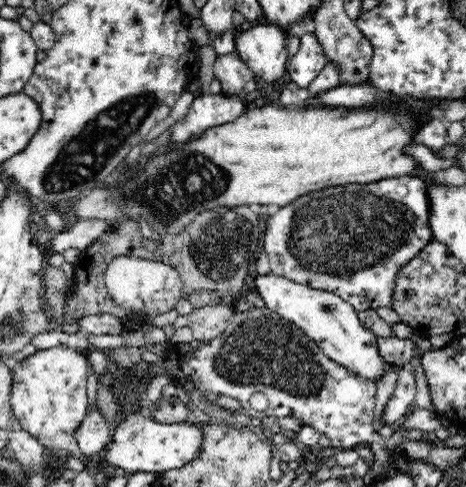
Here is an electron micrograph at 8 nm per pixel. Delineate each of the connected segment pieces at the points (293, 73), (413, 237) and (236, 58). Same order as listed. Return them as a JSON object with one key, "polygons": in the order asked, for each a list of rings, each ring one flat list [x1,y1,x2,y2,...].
{"polygons":[[[314,33,304,34,300,42,299,50,288,60,287,72,291,82,300,88,308,88,325,67,327,56]],[[411,175,366,185,332,186,306,194,279,207,266,221,264,249,270,259,271,273,296,284,337,294,357,311,393,306,398,270,434,241,430,229,430,201,428,184]],[[238,51,218,55,213,72,221,84,221,93,226,96,237,96,243,93,246,82,256,78,251,68,242,61]]]}

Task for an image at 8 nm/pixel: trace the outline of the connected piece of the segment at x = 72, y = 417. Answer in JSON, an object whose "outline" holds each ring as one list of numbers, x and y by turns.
{"outline":[[67,345,38,349,23,360,12,363,12,390,9,399,12,412,26,432,43,443,45,448,63,450,76,459,81,459,83,463,87,456,80,451,74,434,88,412,86,381,90,369,86,353]]}

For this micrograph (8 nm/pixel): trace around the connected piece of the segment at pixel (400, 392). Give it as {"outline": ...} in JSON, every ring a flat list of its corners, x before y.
{"outline":[[397,367,398,380,396,381,396,388,394,393,384,408,384,418,386,425,391,426,406,416,406,412,411,410,412,405,415,404,416,395,416,380,414,379,413,369,410,367]]}

